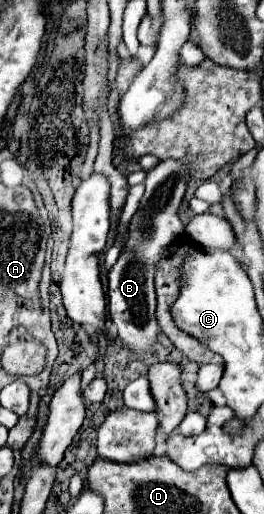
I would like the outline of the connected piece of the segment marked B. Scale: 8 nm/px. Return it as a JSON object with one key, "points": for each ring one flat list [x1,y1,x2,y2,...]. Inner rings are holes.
{"points":[[175,159,159,161,151,171,147,171,145,195,141,199,139,211,131,219,125,253,119,255,109,273,109,319,117,327,119,339,129,347,129,351,137,355,155,345,159,335,159,325,155,319,157,299,153,285,155,263,159,261,163,249,185,229,177,217,177,209,181,205,187,181,189,173,185,165]]}

